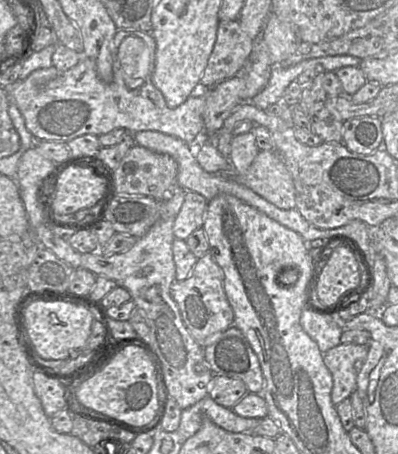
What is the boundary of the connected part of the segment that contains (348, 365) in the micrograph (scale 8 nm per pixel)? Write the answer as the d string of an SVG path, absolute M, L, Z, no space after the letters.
M341 343L323 353L326 367L332 374L331 399L336 406L356 390L356 379L368 353L368 346Z

